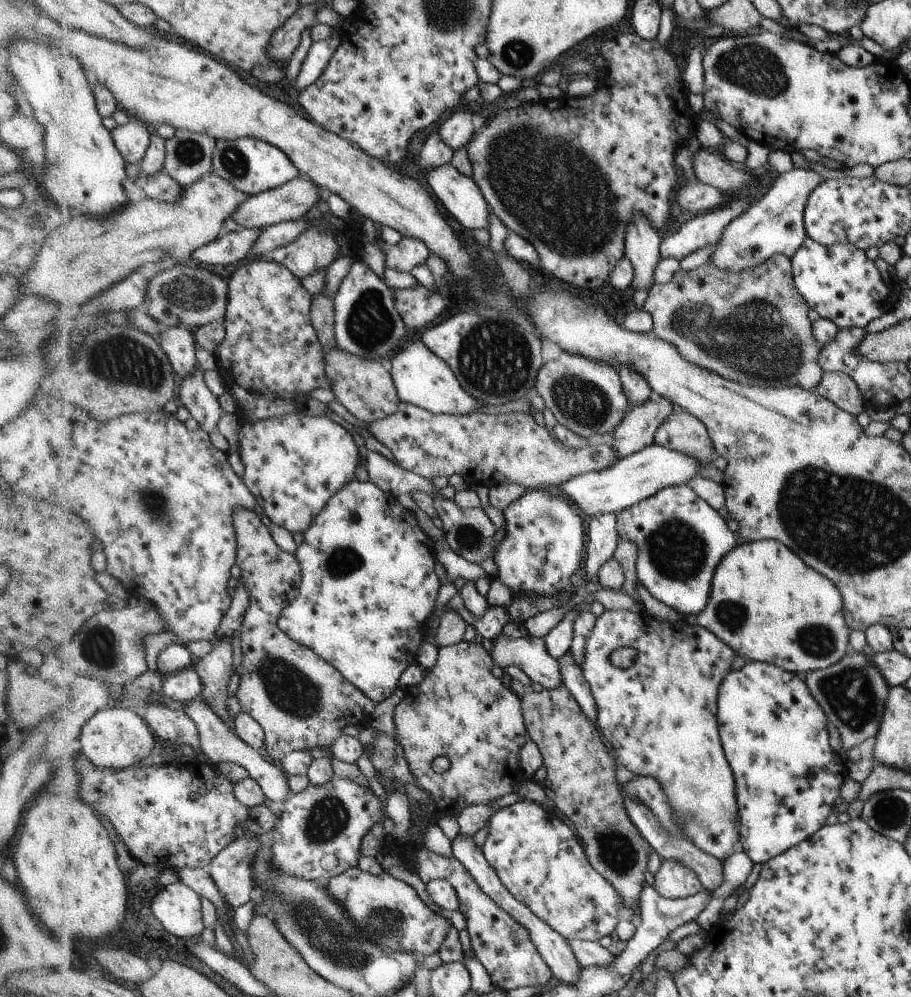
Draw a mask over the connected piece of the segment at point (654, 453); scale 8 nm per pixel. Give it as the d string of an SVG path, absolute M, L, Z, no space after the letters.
M654 442L646 448L628 455L610 469L587 472L572 477L567 483L554 488L556 492L571 498L591 518L606 513L618 514L632 505L654 497L668 487L688 485L702 470L701 462L692 455L672 450Z

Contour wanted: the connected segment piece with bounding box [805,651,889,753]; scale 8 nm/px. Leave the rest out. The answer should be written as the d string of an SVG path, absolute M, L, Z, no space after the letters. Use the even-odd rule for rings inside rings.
M852 651L835 665L807 672L805 681L828 720L838 728L845 753L877 734L889 689L884 677L862 652Z

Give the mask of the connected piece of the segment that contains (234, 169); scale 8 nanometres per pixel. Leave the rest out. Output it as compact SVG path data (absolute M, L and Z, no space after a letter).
M254 137L239 138L235 141L217 139L215 171L250 196L279 189L302 175L299 167L285 150L264 139Z

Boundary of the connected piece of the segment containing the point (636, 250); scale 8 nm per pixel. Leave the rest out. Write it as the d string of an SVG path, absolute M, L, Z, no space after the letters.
M636 213L626 230L626 256L634 267L634 278L630 287L636 292L648 289L655 283L654 273L660 262L661 236L651 227L649 220Z

